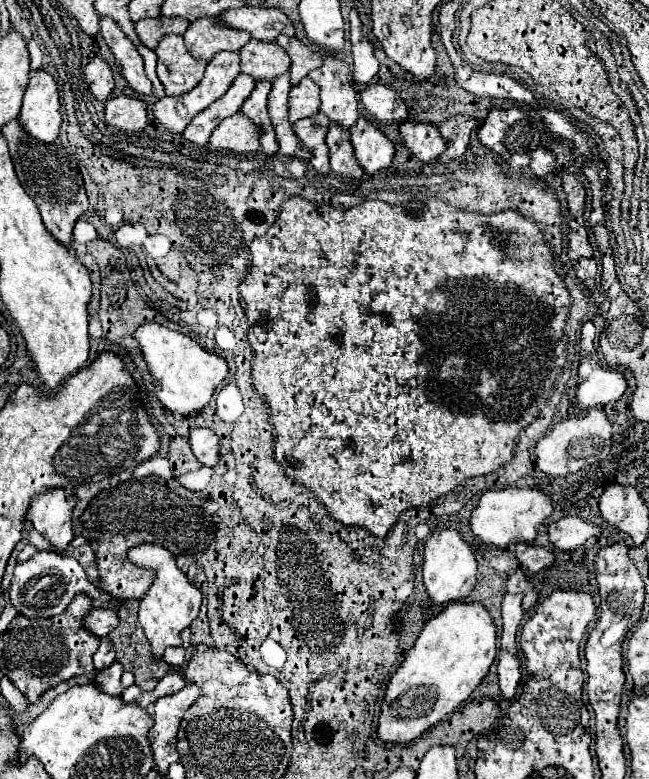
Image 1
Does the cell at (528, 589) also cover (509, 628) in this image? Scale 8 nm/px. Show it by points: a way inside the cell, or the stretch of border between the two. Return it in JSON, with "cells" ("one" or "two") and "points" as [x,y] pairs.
{"cells":"two","points":[[508,593],[523,594],[522,608],[524,608],[525,611]]}

